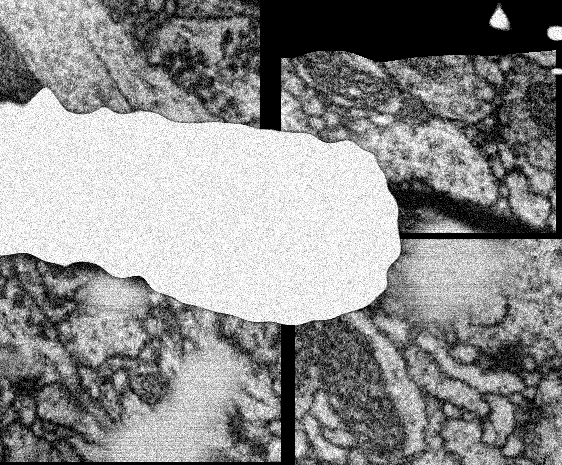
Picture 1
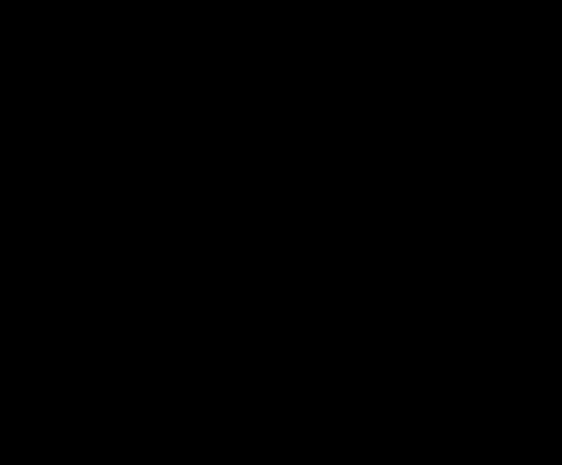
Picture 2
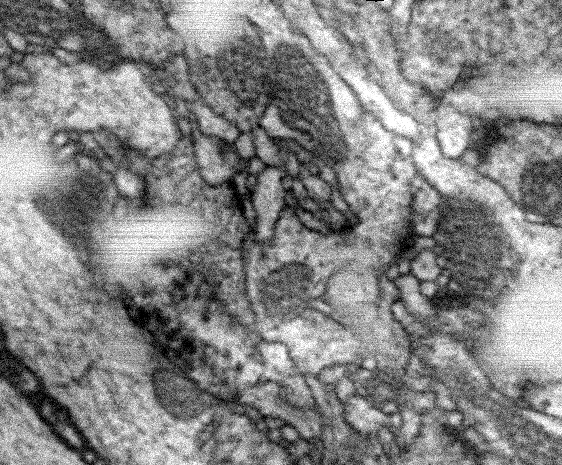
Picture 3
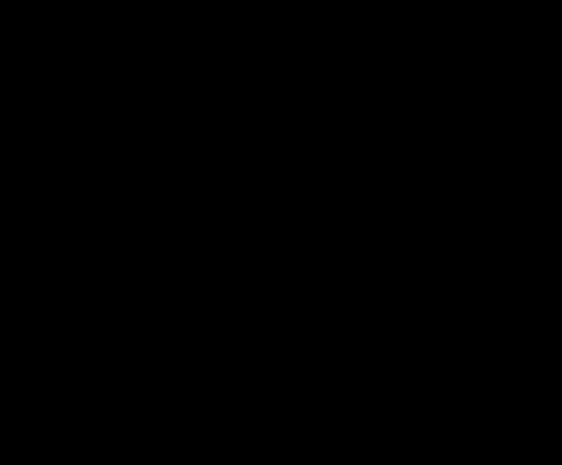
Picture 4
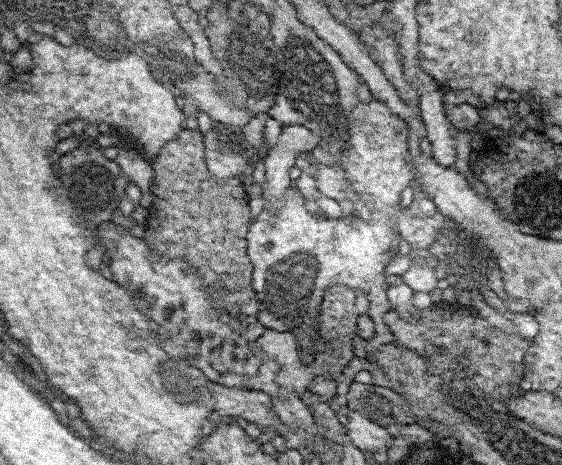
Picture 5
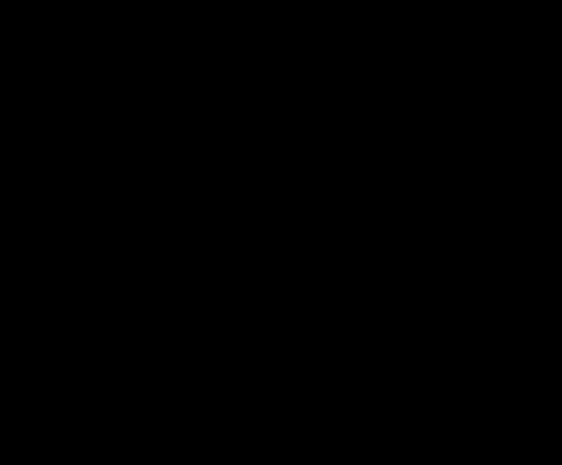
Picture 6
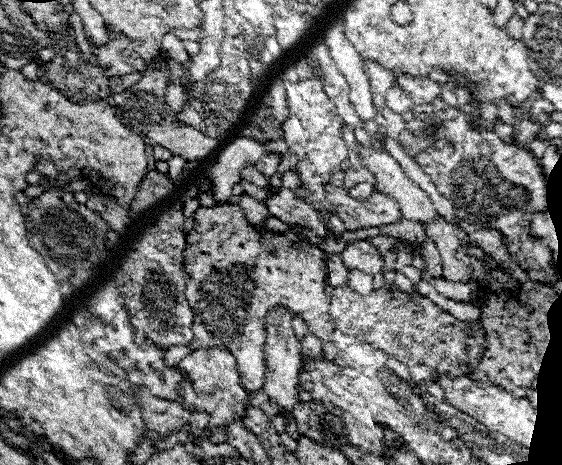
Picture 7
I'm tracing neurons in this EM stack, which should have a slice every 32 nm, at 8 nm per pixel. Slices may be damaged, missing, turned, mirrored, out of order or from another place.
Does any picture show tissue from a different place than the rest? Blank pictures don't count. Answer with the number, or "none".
none

